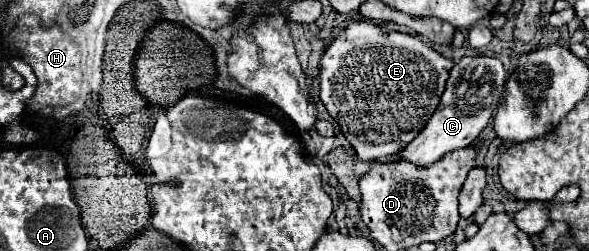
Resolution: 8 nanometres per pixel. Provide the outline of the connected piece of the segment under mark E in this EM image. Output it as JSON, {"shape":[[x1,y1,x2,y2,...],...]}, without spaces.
{"shape":[[368,21,350,23,320,59,320,99,364,161,400,153,436,111,452,61,408,33,386,33]]}

